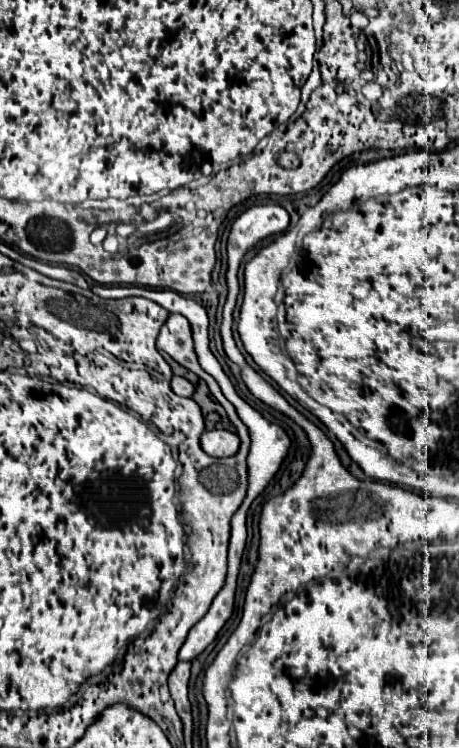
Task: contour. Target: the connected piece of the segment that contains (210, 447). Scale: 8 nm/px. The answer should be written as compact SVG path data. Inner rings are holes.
M207 430L201 436L201 448L213 458L235 456L239 450L239 436L229 430Z

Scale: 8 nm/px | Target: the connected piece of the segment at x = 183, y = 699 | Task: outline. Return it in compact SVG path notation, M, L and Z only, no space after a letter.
M179 662L169 676L171 698L175 700L175 708L183 720L185 732L193 732L193 716L191 716L191 702L189 702L189 676L191 676L191 662Z

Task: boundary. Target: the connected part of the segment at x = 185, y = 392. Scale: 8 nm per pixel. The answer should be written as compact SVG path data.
M175 376L175 378L171 380L171 388L173 388L175 394L179 394L179 396L193 396L193 392L195 392L195 386L193 386L187 378L183 378L183 376Z

